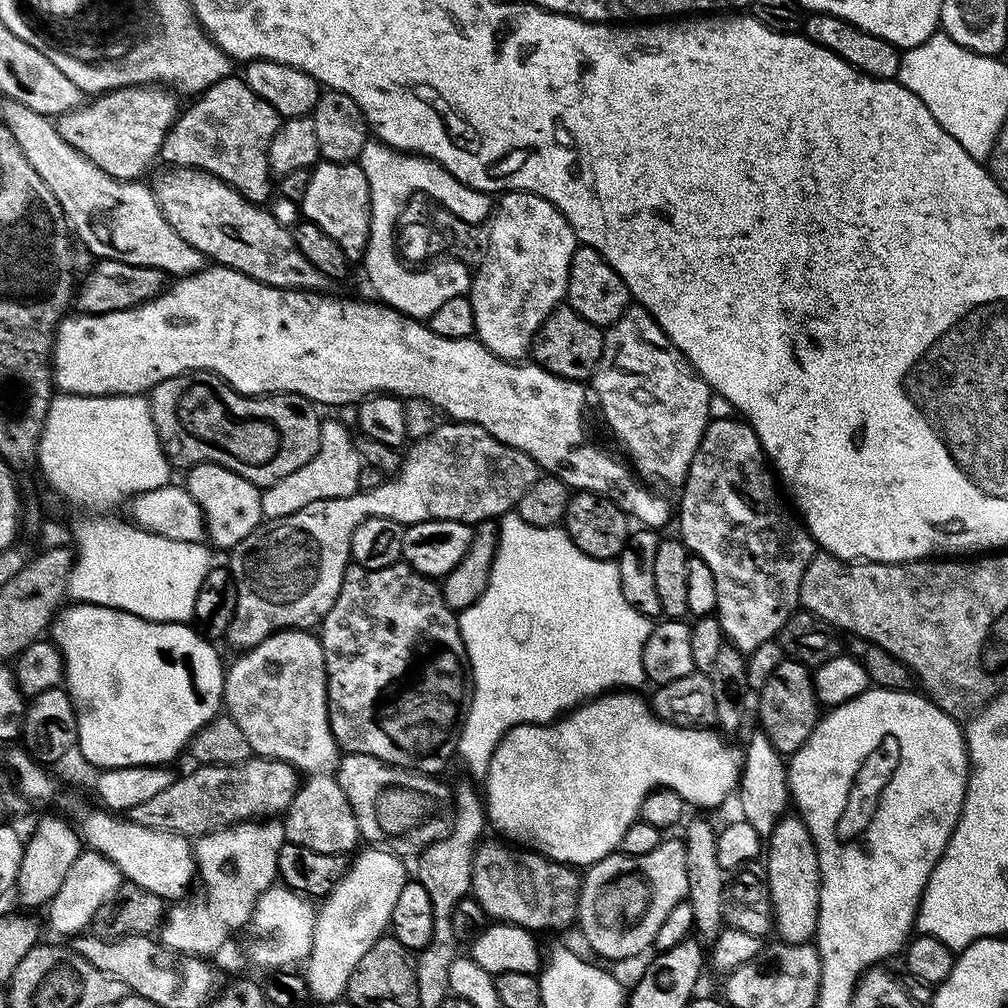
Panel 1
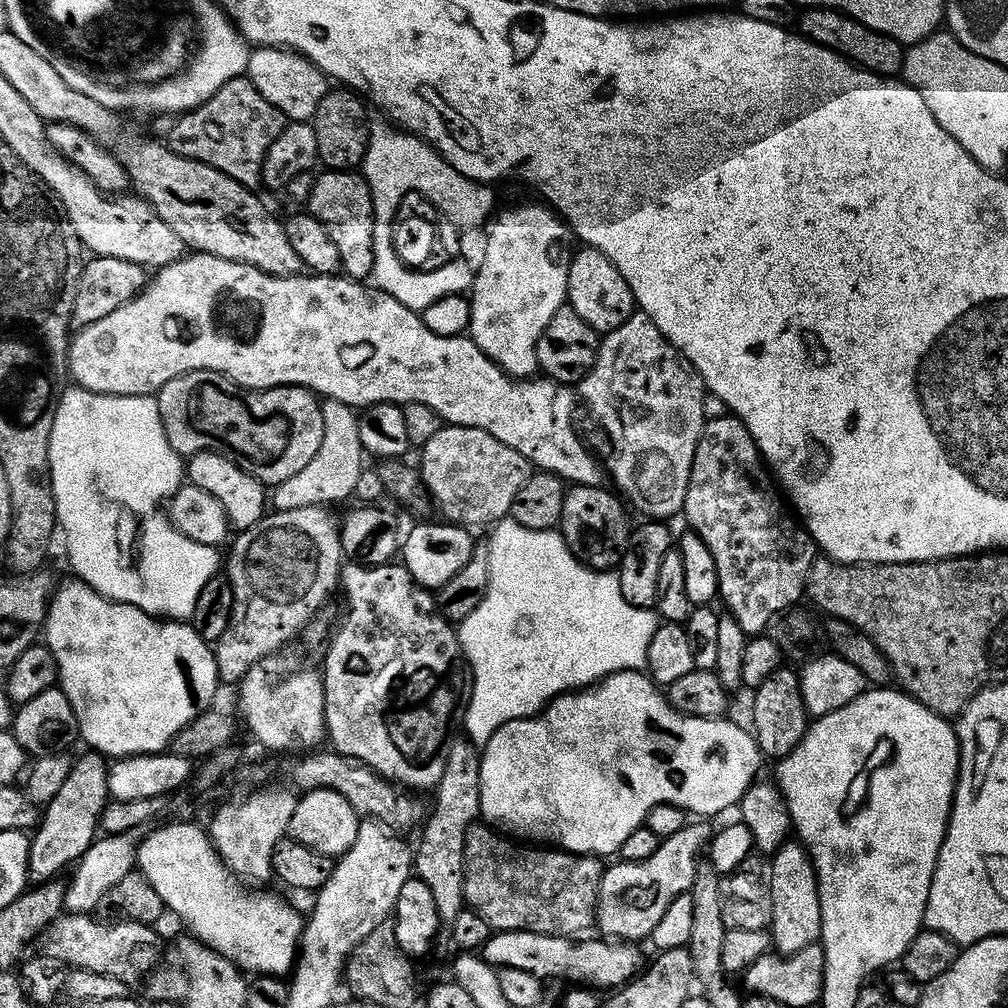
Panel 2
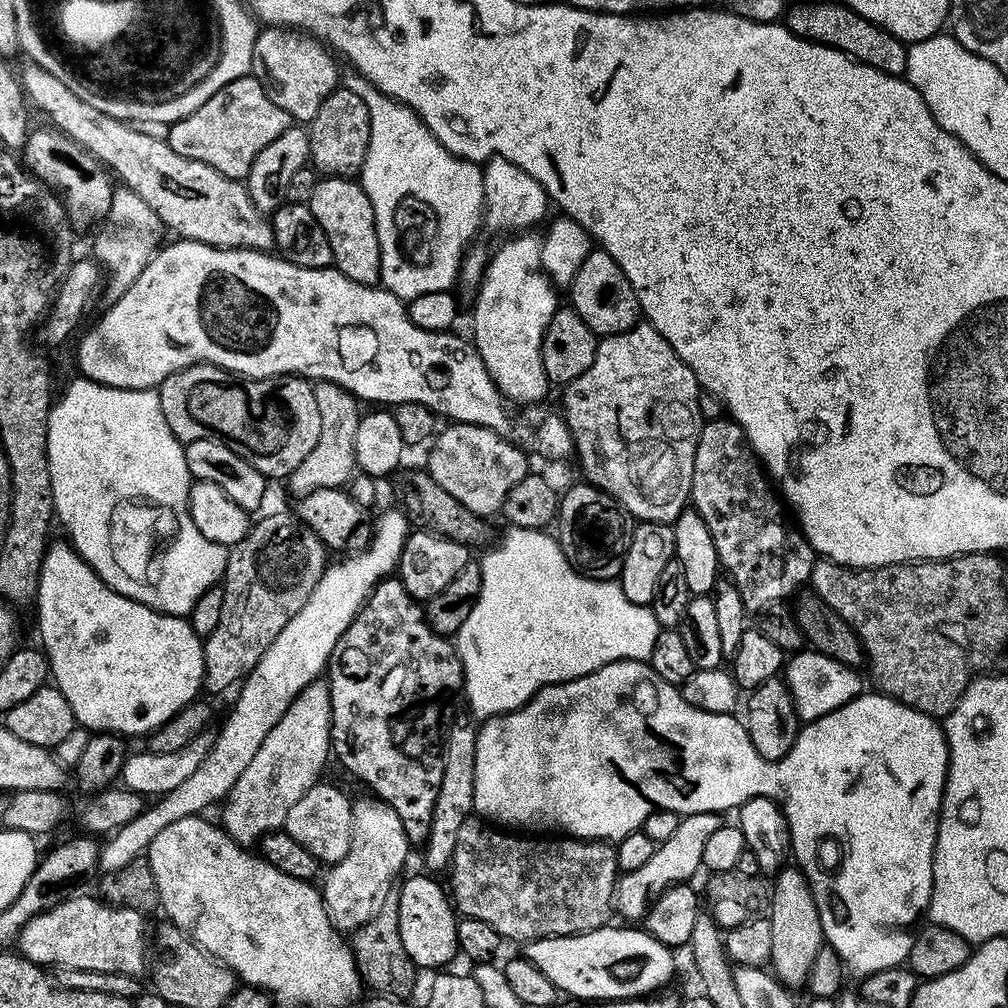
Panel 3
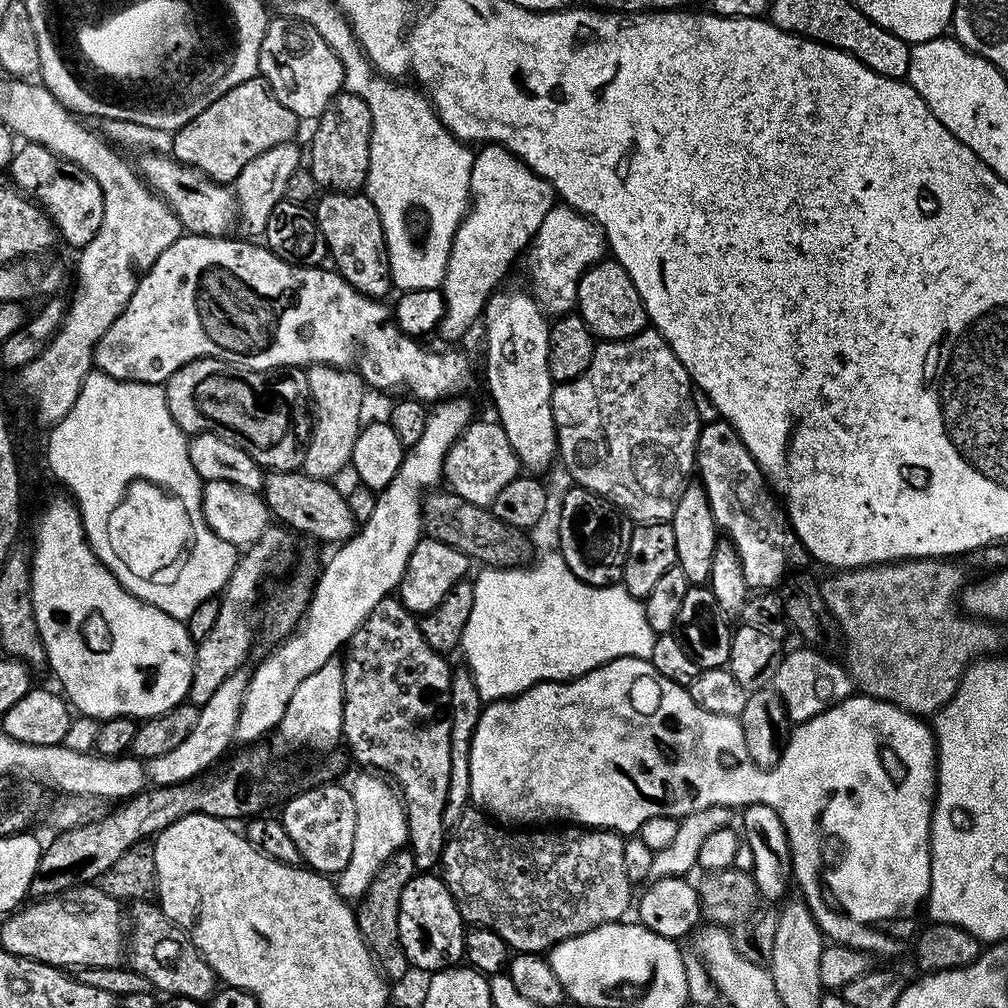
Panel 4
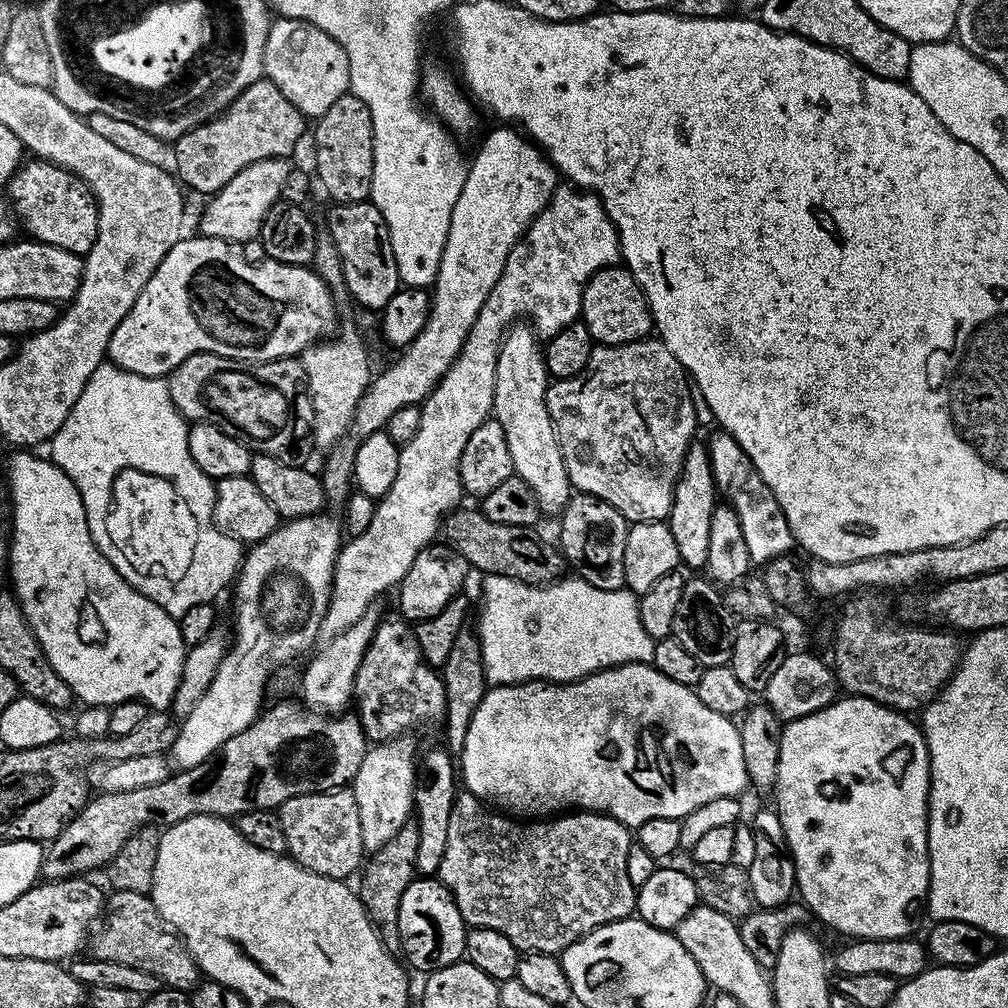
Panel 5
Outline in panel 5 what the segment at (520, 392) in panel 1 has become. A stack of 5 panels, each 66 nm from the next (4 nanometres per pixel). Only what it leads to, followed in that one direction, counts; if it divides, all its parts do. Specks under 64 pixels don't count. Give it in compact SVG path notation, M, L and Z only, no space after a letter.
M193 234L189 240L188 237L180 239L166 254L166 258L162 258L158 270L154 270L154 274L150 274L150 282L146 282L142 294L138 294L134 306L130 306L130 314L126 314L126 318L122 318L122 322L118 322L118 330L114 330L114 334L110 338L107 359L130 374L164 378L186 358L190 358L199 352L218 354L231 360L266 362L267 360L287 360L299 357L305 348L323 341L333 331L332 323L336 320L336 300L332 297L335 296L333 289L329 288L326 281L311 267L283 264L277 260L267 258L248 260L244 250L246 250L244 244L231 244L228 240L219 240L218 238L210 238L199 234Z

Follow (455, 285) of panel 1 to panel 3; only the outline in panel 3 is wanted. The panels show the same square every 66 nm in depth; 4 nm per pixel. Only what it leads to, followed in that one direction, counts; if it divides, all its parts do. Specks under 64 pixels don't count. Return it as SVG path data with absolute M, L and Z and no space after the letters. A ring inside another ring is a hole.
M351 75L345 80L343 77L343 87L354 90L354 94L366 102L366 110L370 110L370 146L358 179L370 198L370 206L374 206L382 254L380 284L405 302L422 294L434 294L434 290L447 292L452 283L457 283L466 249L473 243L476 231L481 231L485 219L481 165L450 154L450 150L430 134L418 113L379 92L366 77ZM400 192L424 196L424 200L436 204L436 212L444 216L444 224L440 224L440 248L436 248L436 260L432 260L428 268L412 268L412 264L404 264L400 252L396 252L396 240L392 240L392 204L400 200Z

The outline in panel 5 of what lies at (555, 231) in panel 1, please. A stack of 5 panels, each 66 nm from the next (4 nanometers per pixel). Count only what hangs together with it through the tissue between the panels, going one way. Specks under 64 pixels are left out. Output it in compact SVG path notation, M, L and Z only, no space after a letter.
M517 322L512 325L504 334L504 340L500 344L498 350L498 370L494 374L494 402L492 403L492 416L498 422L498 426L502 426L502 430L506 433L506 447L510 450L510 462L512 463L512 470L515 475L522 478L522 482L526 482L526 486L530 486L530 490L534 490L534 498L538 498L538 506L541 513L545 517L552 516L552 518L559 517L563 512L568 500L573 496L574 489L570 478L566 474L566 462L562 462L562 450L558 446L558 438L556 437L556 431L554 430L554 422L550 418L550 410L546 406L546 394L548 393L548 385L550 383L550 377L546 370L546 362L544 361L544 349L542 347L541 337L537 336L535 331L527 323Z

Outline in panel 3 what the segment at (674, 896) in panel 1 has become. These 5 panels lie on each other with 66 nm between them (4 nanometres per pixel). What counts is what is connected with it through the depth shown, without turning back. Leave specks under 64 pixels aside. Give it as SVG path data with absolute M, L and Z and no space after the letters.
M690 812L681 815L678 830L670 838L659 841L653 856L638 870L625 872L616 881L614 908L625 916L625 921L640 922L647 914L652 903L657 900L671 884L691 881L692 875L702 868L702 850L714 830L722 827L722 816L718 812Z

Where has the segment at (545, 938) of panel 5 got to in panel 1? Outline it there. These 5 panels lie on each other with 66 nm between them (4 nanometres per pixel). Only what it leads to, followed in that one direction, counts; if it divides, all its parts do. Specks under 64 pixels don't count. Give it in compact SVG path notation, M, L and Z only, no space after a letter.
M485 839L473 856L471 899L477 900L493 921L517 924L533 934L556 932L571 924L573 927L577 923L581 873L571 864L560 864L538 852L495 839Z

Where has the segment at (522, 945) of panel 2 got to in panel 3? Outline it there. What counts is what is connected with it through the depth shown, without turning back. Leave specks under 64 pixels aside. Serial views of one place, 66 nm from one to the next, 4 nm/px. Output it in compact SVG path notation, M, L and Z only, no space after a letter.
M605 926L598 930L583 932L577 936L555 936L541 940L529 940L523 945L523 959L529 960L550 982L554 982L557 993L579 1001L632 1000L636 997L651 997L659 993L672 976L676 964L672 961L673 949L655 940L640 926L612 928Z

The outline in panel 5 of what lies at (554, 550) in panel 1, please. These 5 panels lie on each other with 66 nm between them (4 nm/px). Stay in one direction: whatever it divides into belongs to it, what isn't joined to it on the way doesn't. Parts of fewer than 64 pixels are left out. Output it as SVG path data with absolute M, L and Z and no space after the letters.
M489 576L484 584L484 605L480 608L480 649L489 685L522 684L529 680L571 682L602 668L618 664L647 665L656 641L642 630L637 597L627 590L598 590L579 578L561 578L551 584L523 584L505 576Z

